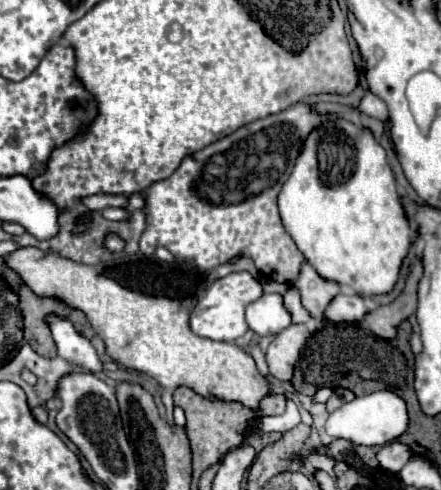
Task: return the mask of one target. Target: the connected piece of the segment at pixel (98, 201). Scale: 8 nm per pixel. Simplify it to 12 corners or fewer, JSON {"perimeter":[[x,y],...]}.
{"perimeter":[[98,194],[82,198],[90,210],[102,212],[108,206],[128,204],[122,194]]}

